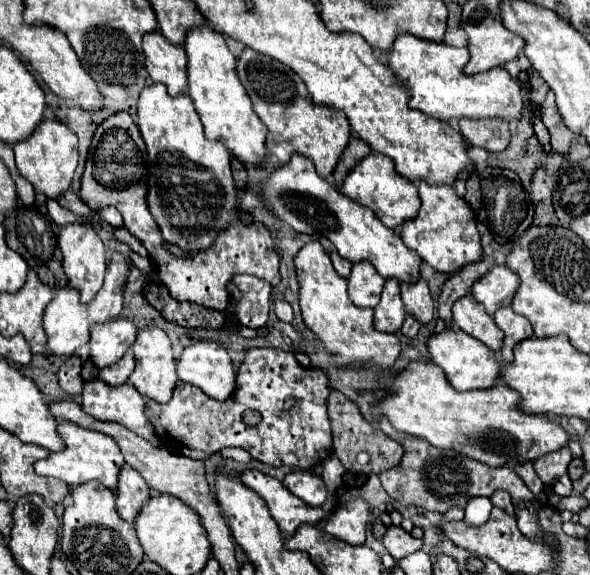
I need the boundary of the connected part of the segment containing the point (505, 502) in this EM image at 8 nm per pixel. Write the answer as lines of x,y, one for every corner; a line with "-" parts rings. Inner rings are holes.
496,491
496,493
490,497
490,501
492,501
492,505
494,505
494,507
500,507
500,509
504,509
506,513
514,515
514,507
512,507
510,495
508,495
506,491

